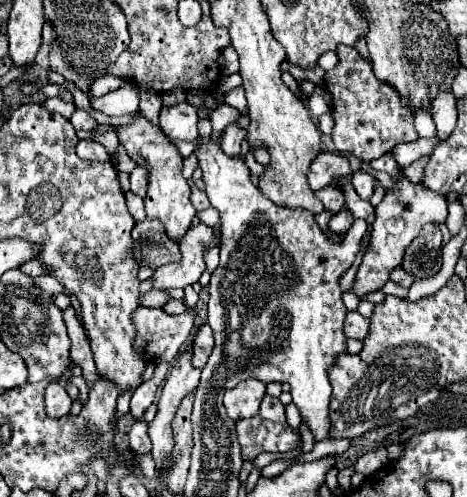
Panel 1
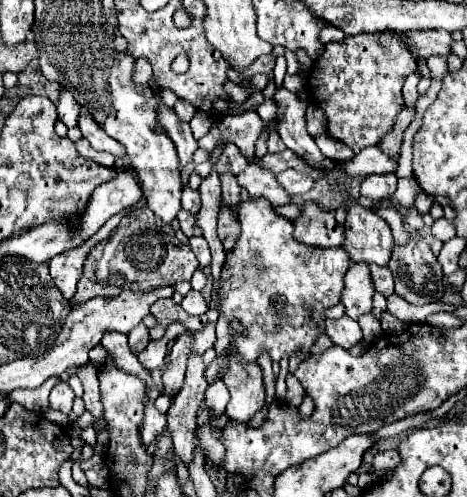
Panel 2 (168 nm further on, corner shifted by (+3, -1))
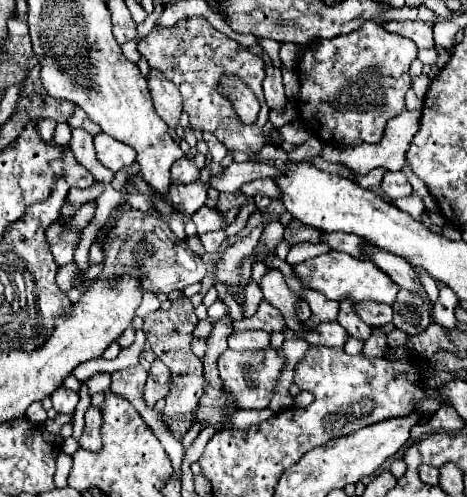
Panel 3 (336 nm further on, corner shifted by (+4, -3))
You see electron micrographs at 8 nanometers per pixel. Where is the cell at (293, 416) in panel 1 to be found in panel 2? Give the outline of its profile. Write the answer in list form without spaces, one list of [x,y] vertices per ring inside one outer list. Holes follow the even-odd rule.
[[[288,374],[286,378],[287,393],[285,402],[290,406],[298,407],[305,395],[306,391],[299,382],[299,380],[292,374]]]

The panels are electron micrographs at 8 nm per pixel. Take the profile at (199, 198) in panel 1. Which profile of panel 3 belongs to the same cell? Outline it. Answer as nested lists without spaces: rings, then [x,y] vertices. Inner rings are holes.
[[[201,206],[191,218],[193,218],[195,226],[197,226],[199,236],[205,234],[205,232],[219,230],[223,226],[223,214],[219,214],[213,208],[207,208],[207,206]]]

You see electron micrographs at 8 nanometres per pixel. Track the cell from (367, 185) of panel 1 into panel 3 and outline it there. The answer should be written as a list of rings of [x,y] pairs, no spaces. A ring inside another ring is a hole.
[[[401,170],[399,172],[385,172],[381,188],[389,200],[397,200],[397,198],[405,198],[405,196],[413,194],[411,184],[407,182],[407,178]]]

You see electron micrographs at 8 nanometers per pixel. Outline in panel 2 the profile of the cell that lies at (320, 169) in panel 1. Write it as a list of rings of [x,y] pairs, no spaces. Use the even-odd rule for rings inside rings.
[[[292,168],[286,170],[286,172],[282,172],[282,174],[278,174],[276,178],[278,178],[278,182],[284,186],[284,190],[290,192],[292,196],[296,196],[296,194],[306,194],[306,192],[314,186],[312,176],[308,176],[308,174],[304,174],[304,172],[296,172],[296,170],[292,170]]]

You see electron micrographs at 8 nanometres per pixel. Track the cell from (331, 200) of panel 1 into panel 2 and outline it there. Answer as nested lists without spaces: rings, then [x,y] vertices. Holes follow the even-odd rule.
[[[306,202],[304,214],[296,220],[296,238],[314,246],[342,246],[344,228],[336,222],[330,210],[320,208],[316,202]]]

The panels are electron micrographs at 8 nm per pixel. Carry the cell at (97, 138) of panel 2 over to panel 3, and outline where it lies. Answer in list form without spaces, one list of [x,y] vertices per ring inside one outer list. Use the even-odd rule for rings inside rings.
[[[109,134],[95,136],[95,150],[97,150],[97,160],[113,172],[119,172],[121,168],[131,166],[135,162],[135,150],[127,144],[117,142]]]

